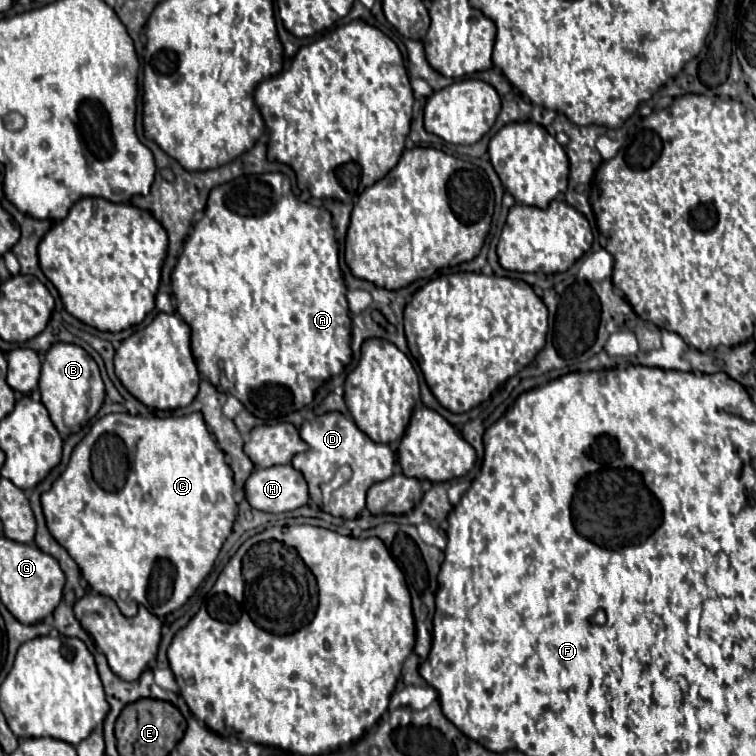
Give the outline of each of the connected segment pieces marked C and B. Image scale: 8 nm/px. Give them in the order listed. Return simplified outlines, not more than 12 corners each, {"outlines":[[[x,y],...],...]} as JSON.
{"outlines":[[[201,412],[107,414],[41,496],[125,616],[211,572],[237,504]],[[57,342],[39,378],[61,434],[99,412],[105,386],[81,346]]]}

